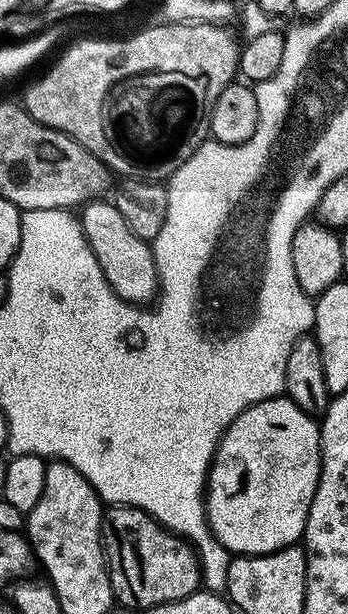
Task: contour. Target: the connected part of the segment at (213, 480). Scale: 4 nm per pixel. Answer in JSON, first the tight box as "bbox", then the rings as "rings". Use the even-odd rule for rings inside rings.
{"bbox":[206,395,322,555],"rings":[[[285,395],[269,397],[267,401],[261,401],[250,405],[238,416],[224,431],[224,435],[218,440],[218,448],[214,451],[214,457],[210,461],[210,474],[206,477],[206,523],[209,532],[214,532],[214,537],[229,552],[234,555],[253,555],[256,553],[274,553],[277,549],[289,549],[297,546],[303,540],[306,532],[306,520],[308,511],[312,507],[312,499],[316,495],[316,487],[322,470],[322,431],[319,422],[313,416],[291,401]]]}

